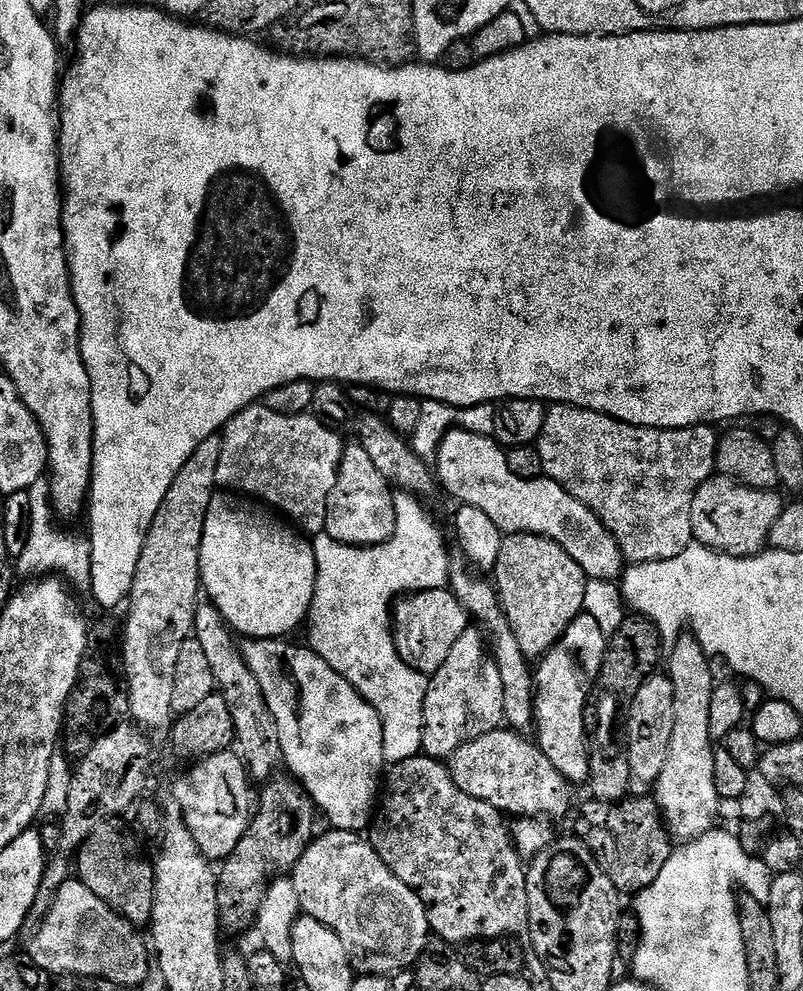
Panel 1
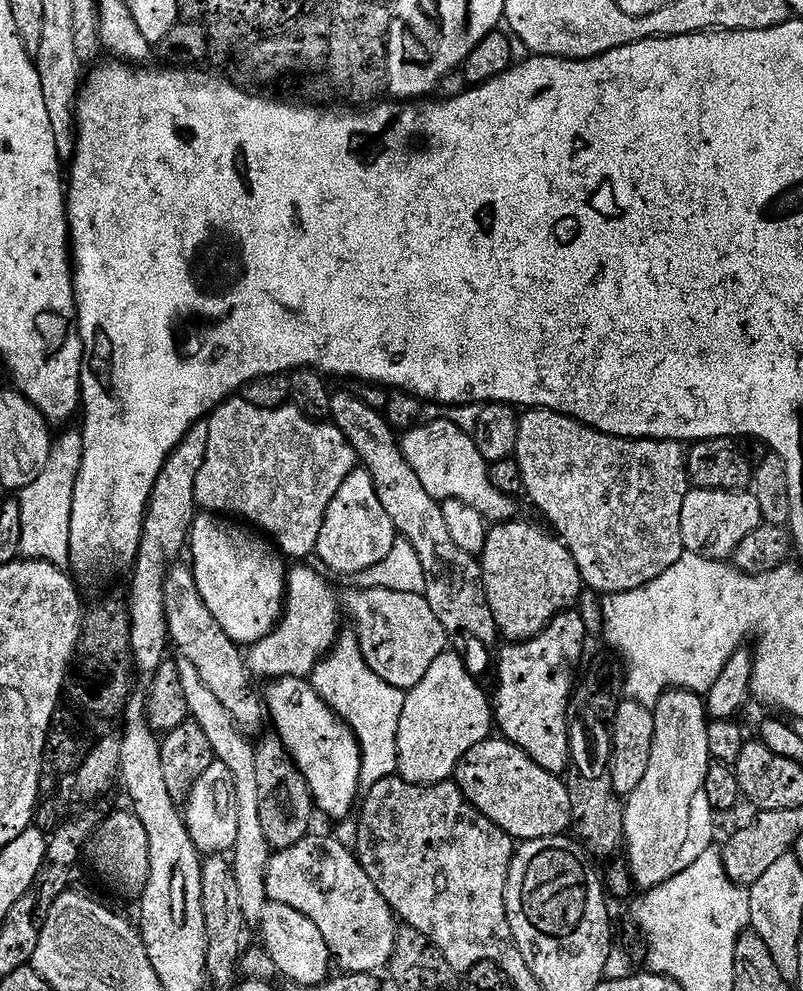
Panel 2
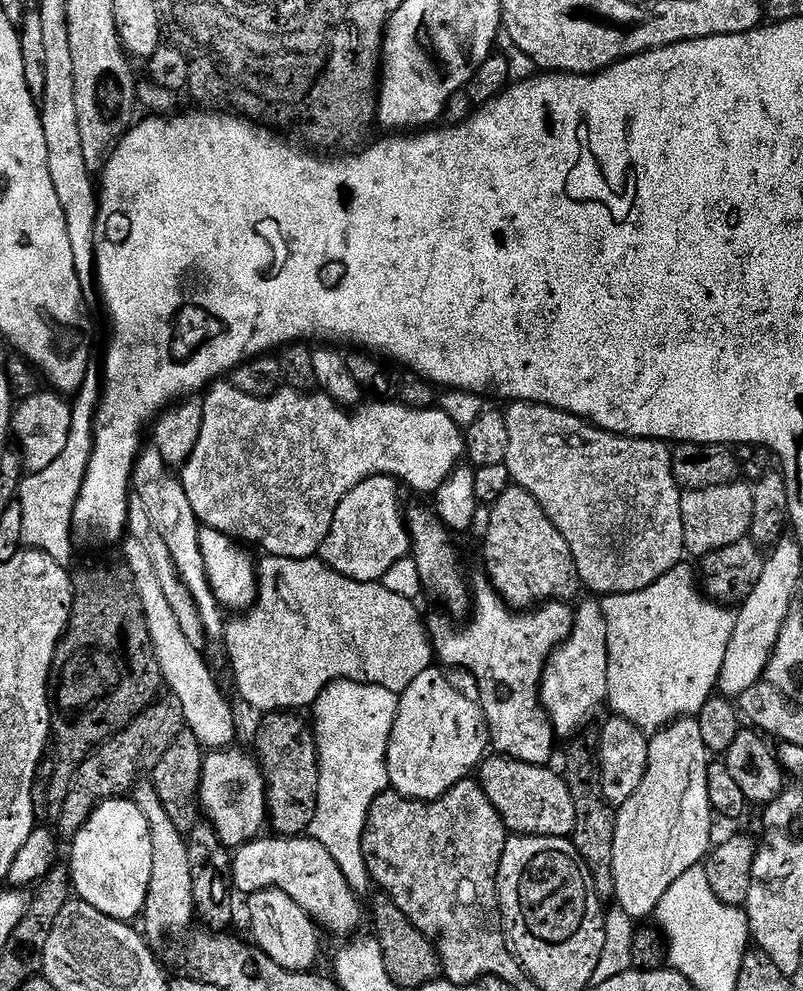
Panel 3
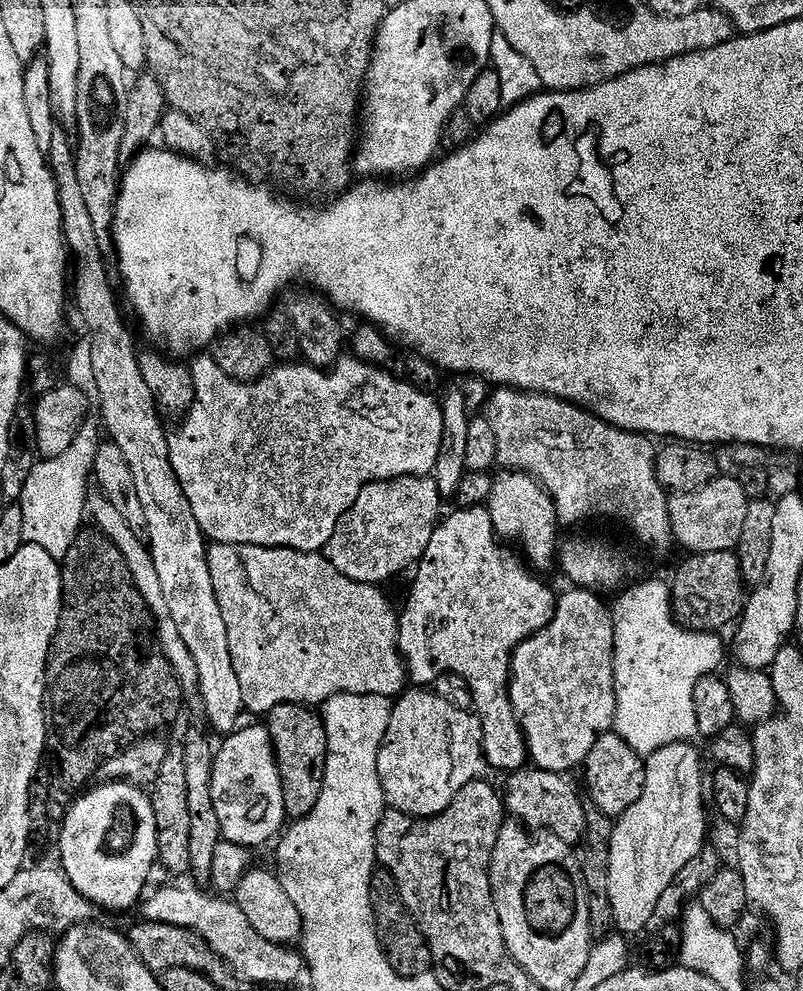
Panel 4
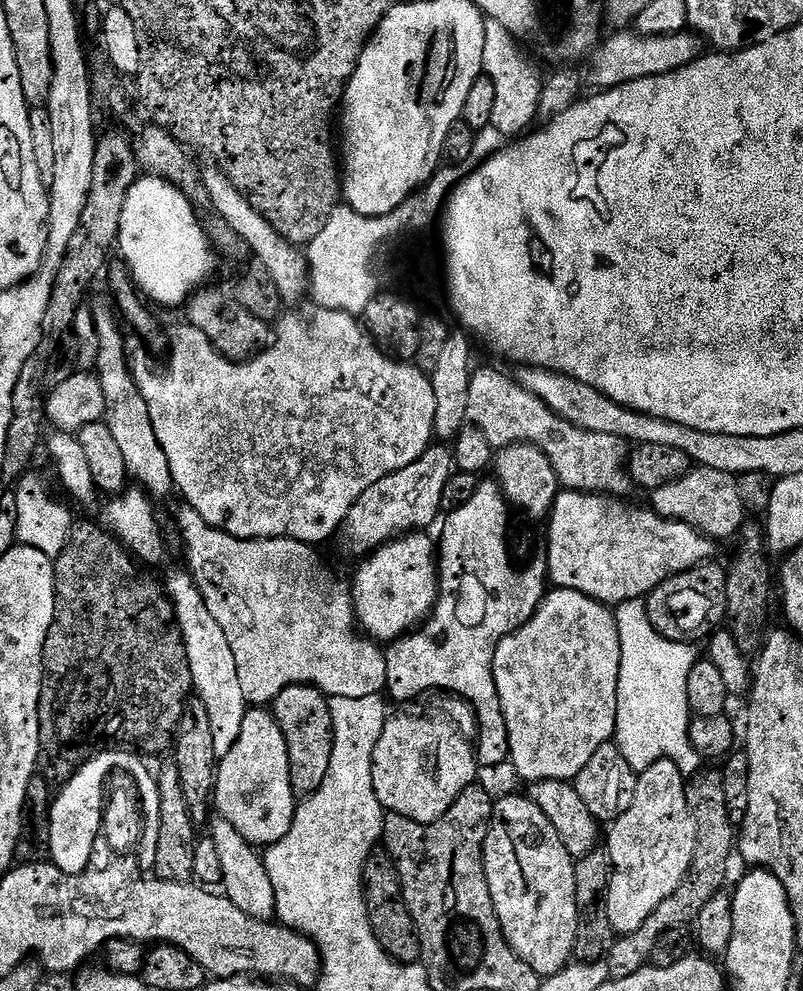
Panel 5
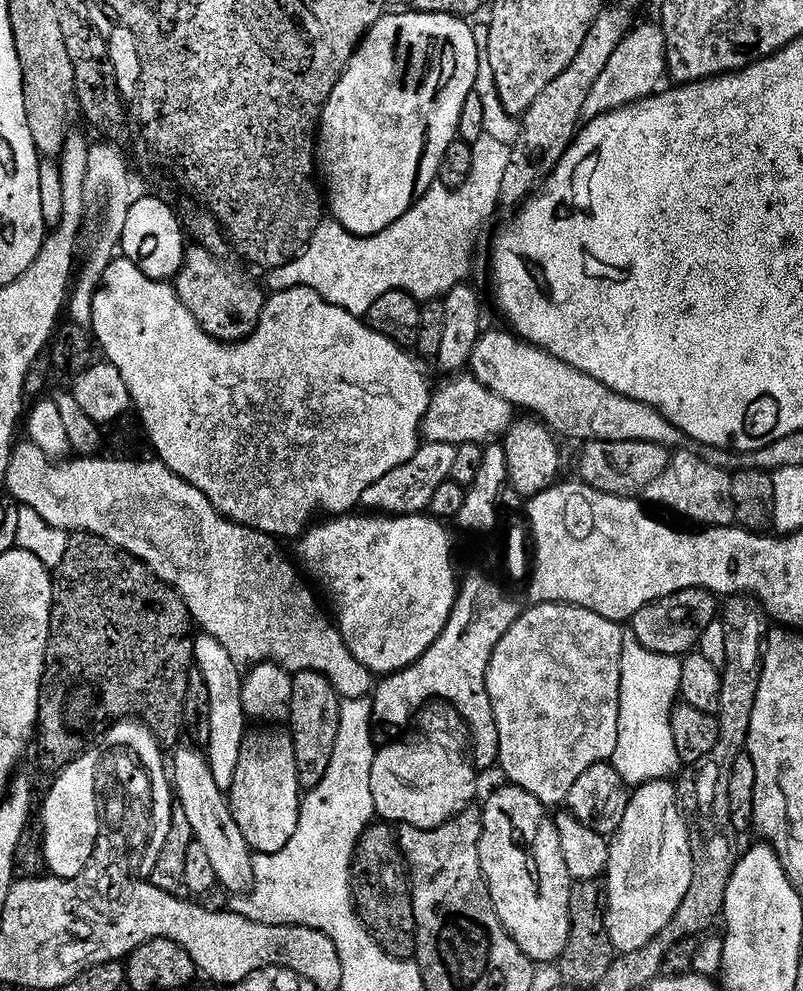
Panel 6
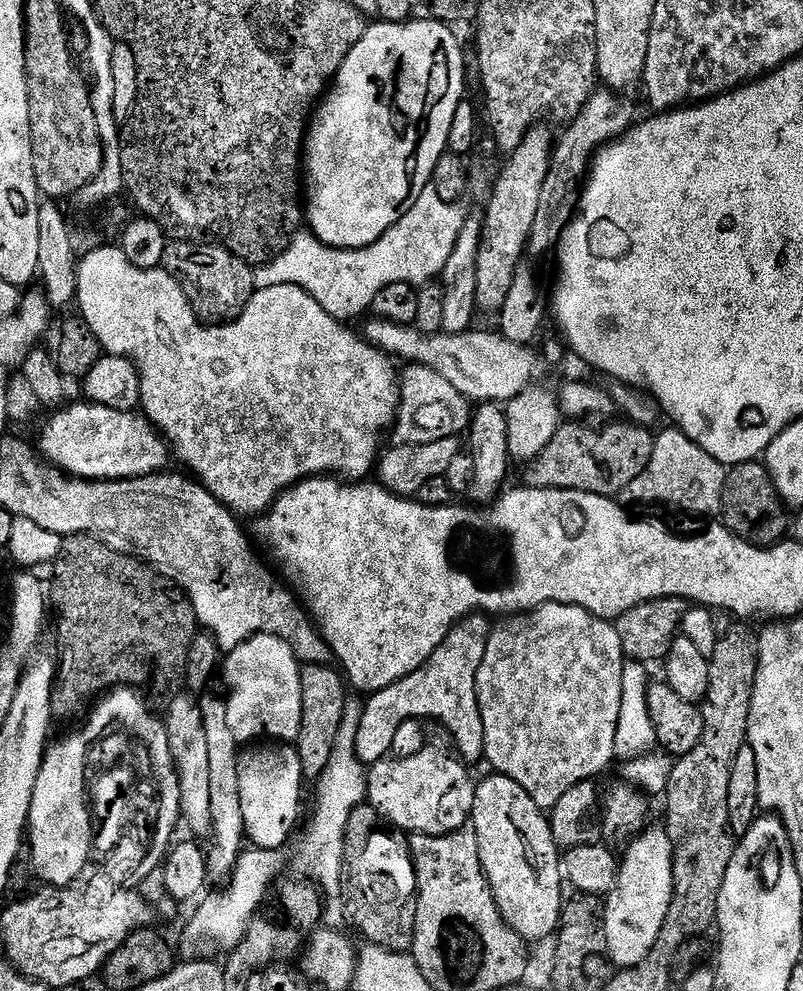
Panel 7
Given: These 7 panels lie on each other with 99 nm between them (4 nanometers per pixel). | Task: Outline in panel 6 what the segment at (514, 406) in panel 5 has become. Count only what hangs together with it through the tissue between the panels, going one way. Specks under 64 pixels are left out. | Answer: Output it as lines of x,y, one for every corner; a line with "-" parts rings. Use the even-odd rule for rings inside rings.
452,374
440,385
435,385
424,415
422,436
430,444
479,444
503,437
512,425
514,409
506,398
500,398
486,386
477,382
471,374

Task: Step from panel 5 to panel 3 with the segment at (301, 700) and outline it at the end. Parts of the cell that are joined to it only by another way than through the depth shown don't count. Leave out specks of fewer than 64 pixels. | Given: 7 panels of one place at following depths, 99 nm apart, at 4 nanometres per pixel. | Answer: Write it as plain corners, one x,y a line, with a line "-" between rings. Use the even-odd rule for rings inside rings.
291,711
270,712
259,717
260,725
256,728
256,748
254,747
254,755
260,762
260,768
264,772
264,783
268,786
268,820
273,833
282,836
302,836
307,833
310,822
314,822
316,817
316,807
318,806
318,782
320,781
320,752
316,748
316,733
310,727
309,721
303,720
303,715
293,714

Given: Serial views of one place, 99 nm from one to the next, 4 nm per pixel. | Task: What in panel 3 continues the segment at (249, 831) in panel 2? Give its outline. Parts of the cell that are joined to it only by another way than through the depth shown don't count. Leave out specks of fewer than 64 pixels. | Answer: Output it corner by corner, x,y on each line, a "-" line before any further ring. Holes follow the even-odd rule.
131,535
124,538
123,548
122,558
134,576
160,672
164,676
167,689
178,698
182,705
187,731
194,734
206,750
221,751
231,747
236,742
236,718
232,708
202,656
200,652
202,650
190,642
183,633
182,626
179,625
178,618
175,617
174,610
170,607
170,601
166,599
166,594
159,585
158,574
155,573
154,562
151,561
150,554
147,553
143,543

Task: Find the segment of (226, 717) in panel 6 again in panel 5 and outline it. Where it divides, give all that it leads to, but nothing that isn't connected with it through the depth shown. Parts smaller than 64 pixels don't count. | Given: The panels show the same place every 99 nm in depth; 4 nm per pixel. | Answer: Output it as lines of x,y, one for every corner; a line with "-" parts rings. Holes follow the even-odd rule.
181,570
174,573
169,580
166,580
166,591
176,611
176,621
186,646
186,658
190,658
190,674
195,695
202,700
207,713
210,714
211,733
214,734
214,754
217,758
225,756
230,754
234,742
238,742
238,733
242,731
242,718
250,707
246,698
242,698
242,686
238,683
238,666
234,666
234,653
230,651
230,642
226,642
226,634
222,631
222,626
218,626
214,614
210,614
199,586
192,581
191,572

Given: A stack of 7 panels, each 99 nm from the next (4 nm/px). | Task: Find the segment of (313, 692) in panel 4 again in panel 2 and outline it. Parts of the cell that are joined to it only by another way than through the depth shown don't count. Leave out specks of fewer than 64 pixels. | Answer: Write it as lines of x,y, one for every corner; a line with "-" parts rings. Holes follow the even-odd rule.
292,568
287,573
287,591
284,597
283,612
275,628
246,652
248,671
253,677
261,676
264,682
284,679
287,676
311,677
316,663
332,651
337,639
336,632
336,592
328,585
327,575
319,576
312,568
-
365,588
354,591
348,600
348,608
356,619
354,635
360,641
360,652
366,658
370,670
390,682
390,686
405,690
418,686
426,678
434,658
449,647
450,634
438,622
430,602
418,593
398,593
390,589

